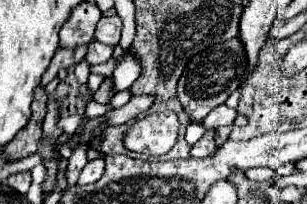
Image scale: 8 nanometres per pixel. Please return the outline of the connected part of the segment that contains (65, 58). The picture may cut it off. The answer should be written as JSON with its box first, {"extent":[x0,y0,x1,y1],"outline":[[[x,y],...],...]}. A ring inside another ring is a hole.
{"extent":[42,45,88,87],"outline":[[[80,45],[76,49],[64,49],[64,47],[60,47],[56,51],[56,55],[52,57],[52,61],[50,61],[48,71],[42,77],[42,87],[46,87],[58,75],[58,69],[68,69],[70,65],[80,63],[84,59],[84,55],[86,55],[86,49],[88,49],[88,45]]]}

